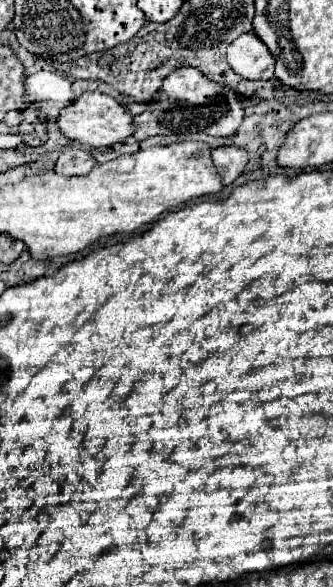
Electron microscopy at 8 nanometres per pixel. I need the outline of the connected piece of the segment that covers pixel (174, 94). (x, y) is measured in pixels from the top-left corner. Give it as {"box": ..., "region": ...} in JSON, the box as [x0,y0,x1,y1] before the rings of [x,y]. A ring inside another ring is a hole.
{"box":[131,66,249,142],"region":[[[191,66],[175,68],[175,72],[163,78],[159,92],[147,104],[145,112],[133,116],[135,132],[131,136],[137,142],[143,142],[145,138],[155,134],[203,132],[209,136],[231,136],[243,122],[247,104],[249,102],[245,96],[241,96],[233,88],[227,88],[225,84],[215,84],[213,80],[207,80],[205,76],[201,76],[197,68]]]}

